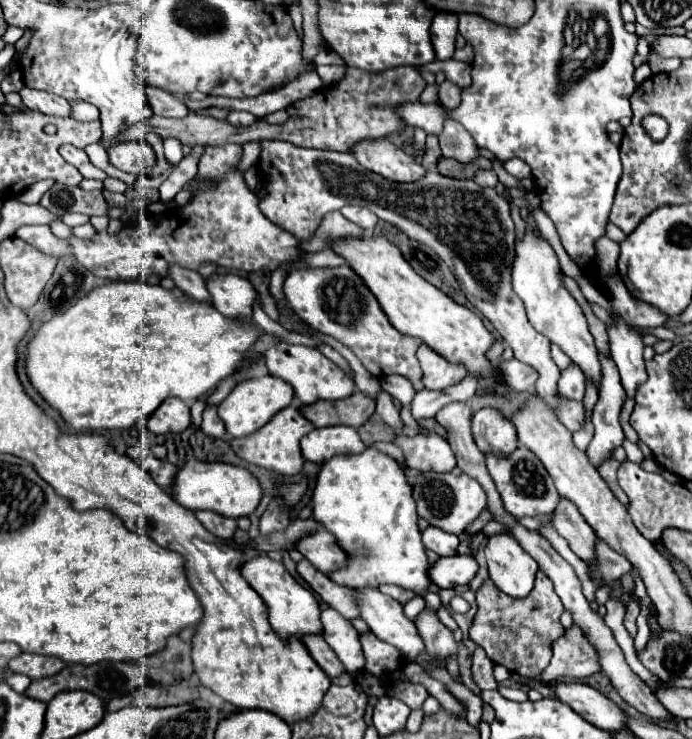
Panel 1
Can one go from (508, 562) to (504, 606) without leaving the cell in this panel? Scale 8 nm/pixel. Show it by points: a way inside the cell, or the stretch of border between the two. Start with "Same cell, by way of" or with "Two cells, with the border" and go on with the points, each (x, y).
Two cells, with the border (490, 578), (497, 586), (497, 589), (505, 593), (506, 596), (512, 597), (514, 600), (524, 600), (533, 590), (536, 574), (540, 570)

